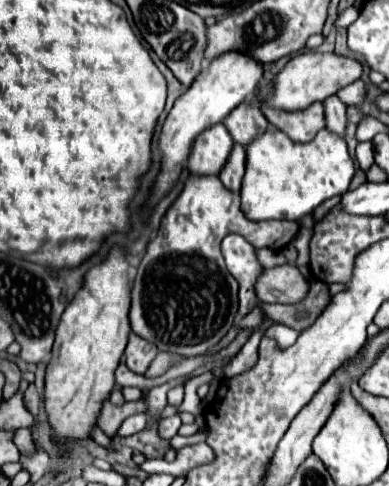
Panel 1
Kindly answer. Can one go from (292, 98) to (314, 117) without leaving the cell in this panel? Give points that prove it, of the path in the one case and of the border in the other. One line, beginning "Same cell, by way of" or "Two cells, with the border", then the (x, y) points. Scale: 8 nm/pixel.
Two cells, with the border (265, 104), (271, 106), (272, 108), (294, 111), (303, 110), (304, 108), (311, 106), (314, 102), (320, 101), (322, 103)

